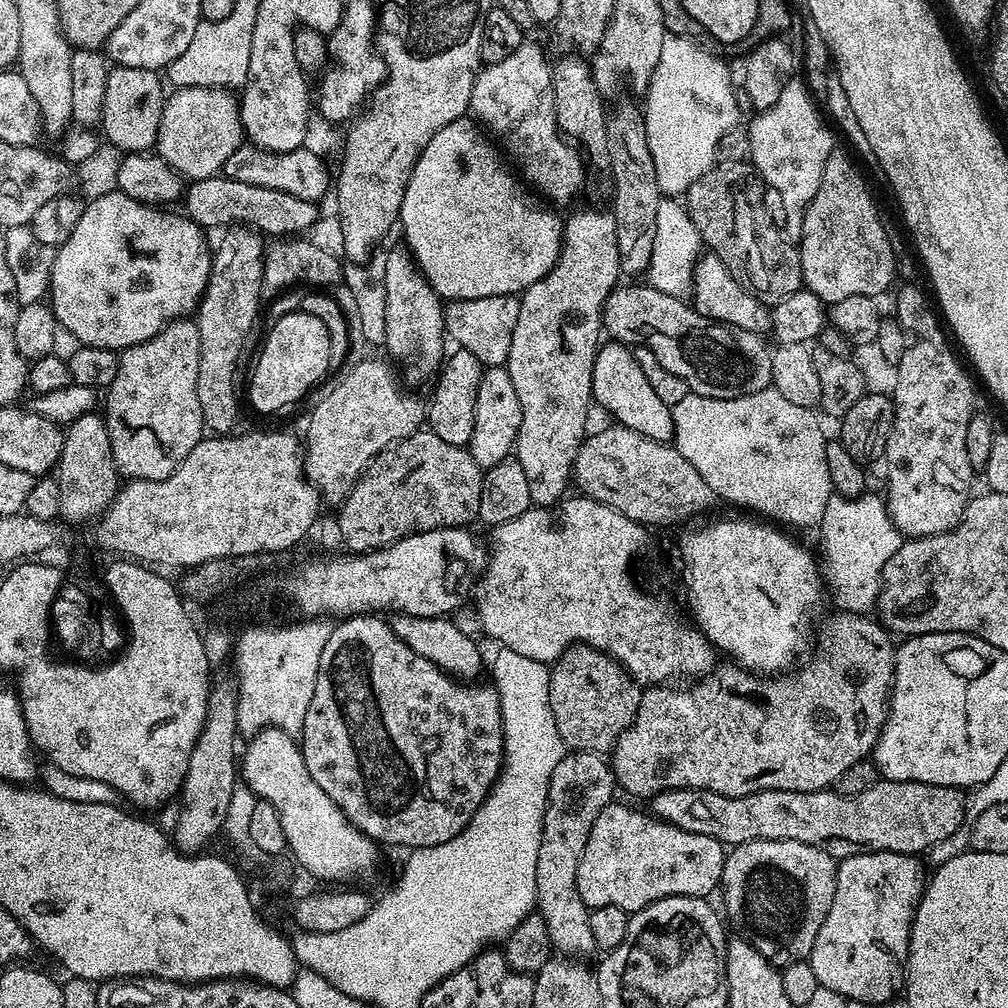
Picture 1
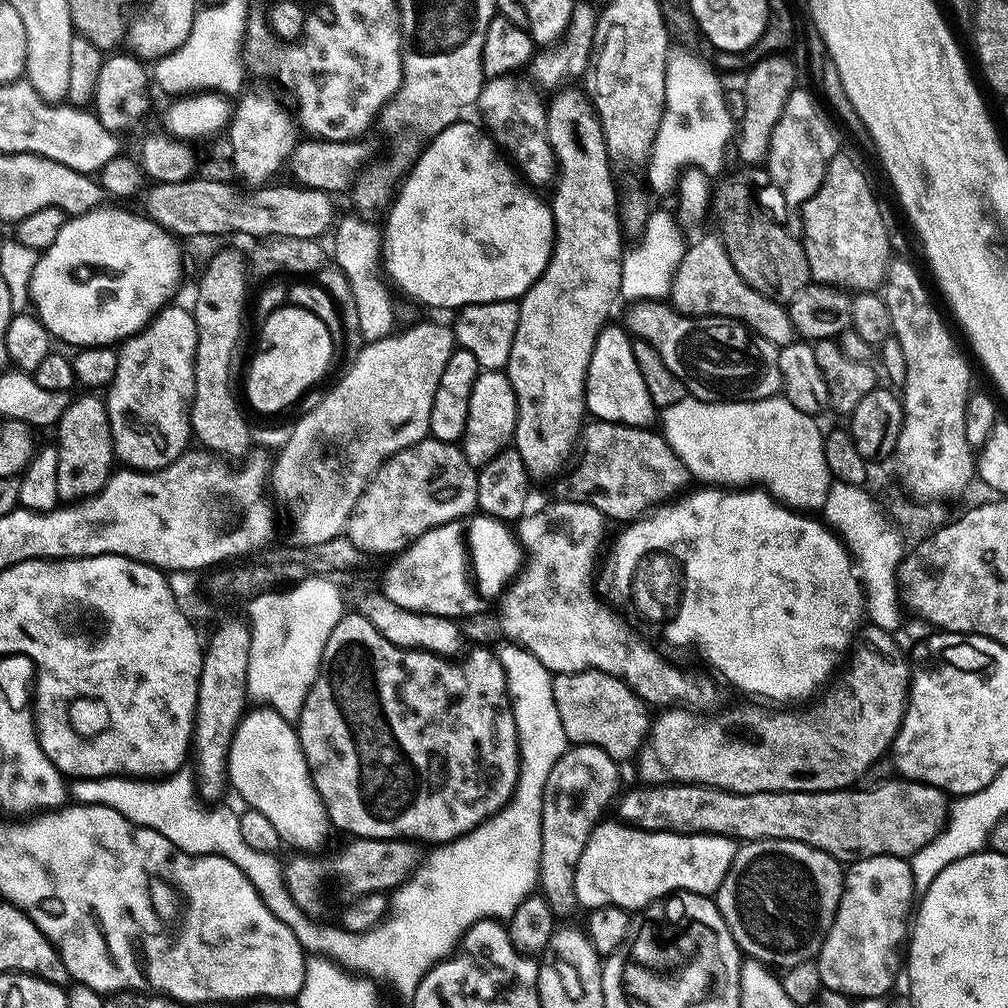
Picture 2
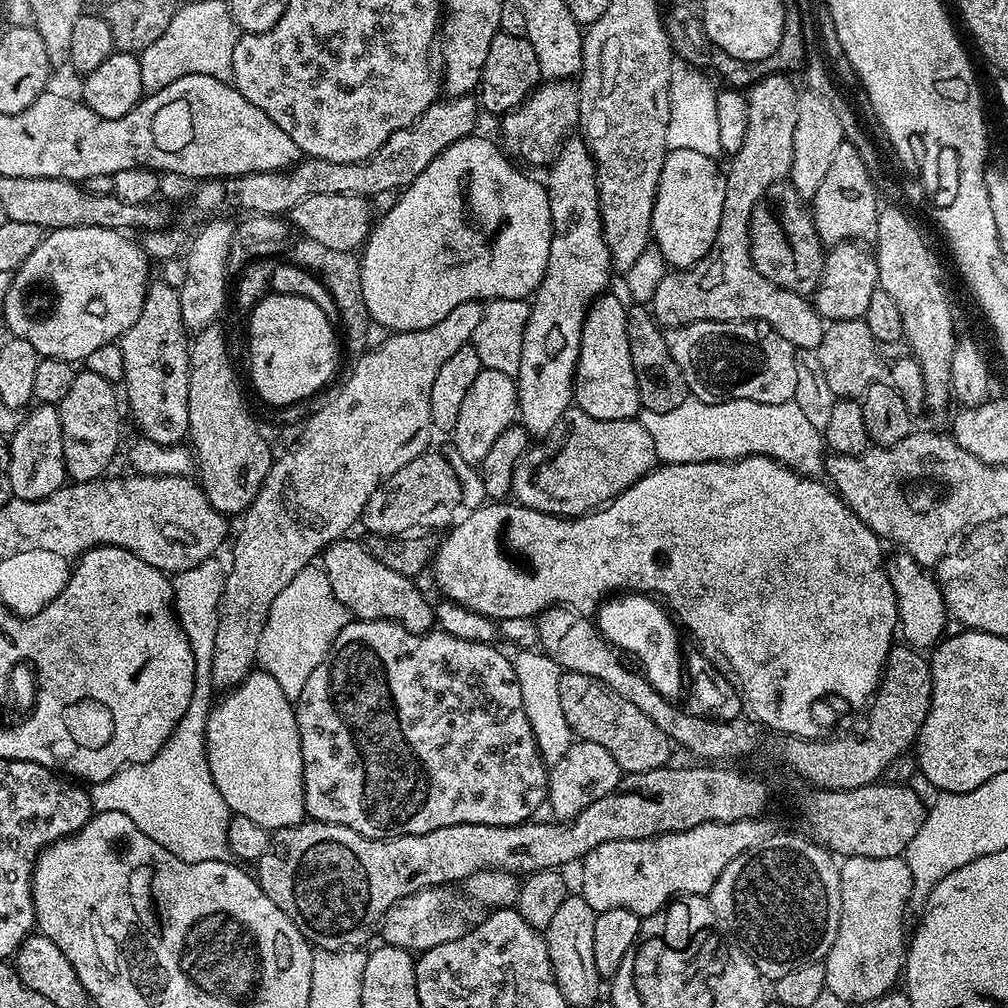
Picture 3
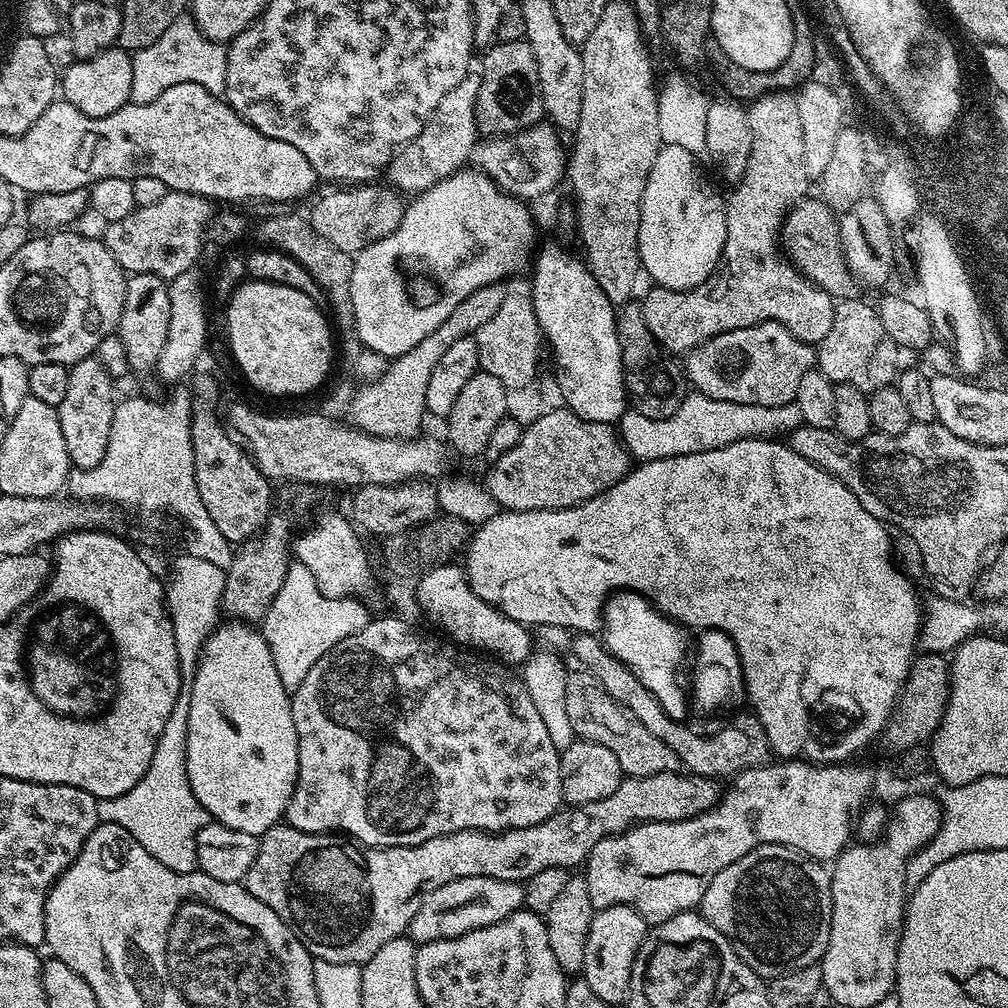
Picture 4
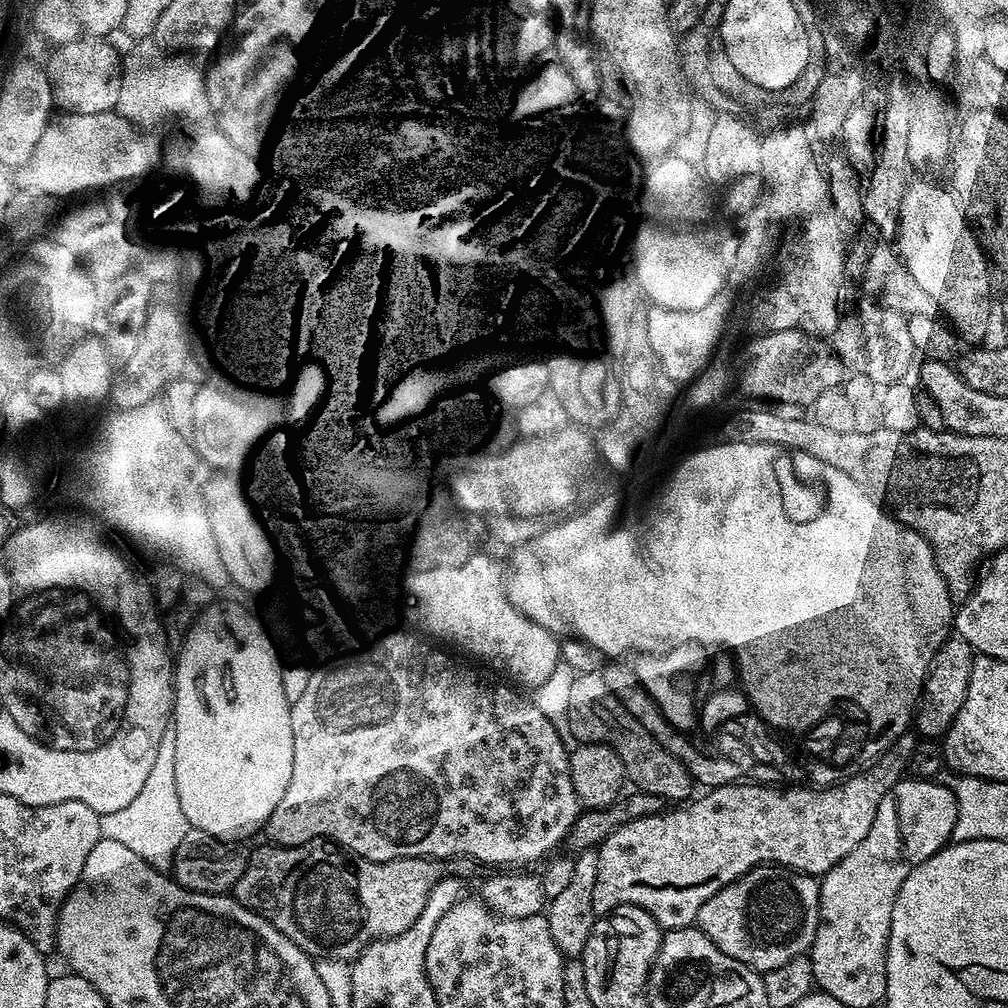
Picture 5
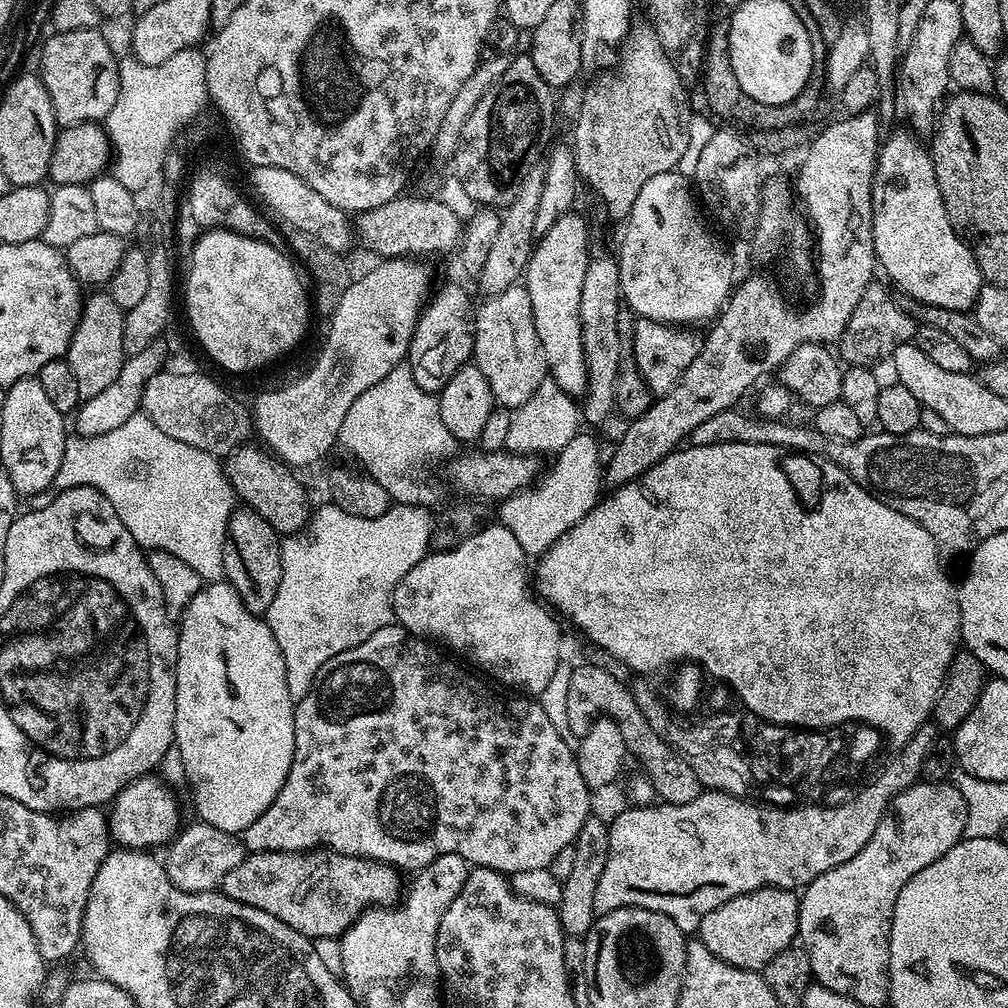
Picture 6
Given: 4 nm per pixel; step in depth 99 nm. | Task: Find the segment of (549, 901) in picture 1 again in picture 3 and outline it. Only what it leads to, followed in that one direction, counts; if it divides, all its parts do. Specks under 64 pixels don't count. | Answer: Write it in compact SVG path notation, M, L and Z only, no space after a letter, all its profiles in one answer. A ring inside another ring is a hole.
M577 739L570 750L566 750L566 754L562 754L562 758L558 758L558 762L548 768L547 807L552 807L552 812L556 815L553 817L557 821L573 820L582 810L586 810L586 806L590 806L590 802L606 798L606 794L618 787L621 779L620 767L614 758L610 758L610 750L598 746L598 742Z

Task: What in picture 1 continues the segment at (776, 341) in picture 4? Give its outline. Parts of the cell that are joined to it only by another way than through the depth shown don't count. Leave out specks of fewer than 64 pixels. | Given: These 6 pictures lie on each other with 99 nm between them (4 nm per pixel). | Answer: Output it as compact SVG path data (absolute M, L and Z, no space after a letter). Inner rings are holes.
M632 282L629 288L617 286L612 289L612 293L606 298L604 303L604 315L602 317L602 328L605 333L608 332L613 341L619 342L625 346L639 346L642 348L649 348L654 354L654 358L658 358L658 362L662 362L662 366L666 366L666 370L670 370L670 374L678 374L678 378L682 378L682 382L688 384L689 389L697 396L705 396L711 400L733 400L739 396L749 396L755 392L763 392L771 385L772 382L772 352L770 348L764 345L765 337L763 335L746 332L743 333L732 327L731 324L719 324L717 320L708 320L704 316L699 316L696 309L692 307L691 303L685 302L681 297L671 296L665 292L660 292L657 288L636 284L640 282Z

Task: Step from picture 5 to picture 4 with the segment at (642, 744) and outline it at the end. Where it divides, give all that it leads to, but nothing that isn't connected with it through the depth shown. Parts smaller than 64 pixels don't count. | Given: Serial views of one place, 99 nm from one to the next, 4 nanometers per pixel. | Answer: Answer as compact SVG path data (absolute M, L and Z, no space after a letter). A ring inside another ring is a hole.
M587 670L569 671L566 678L566 715L570 717L570 726L574 726L579 739L589 740L598 746L606 746L606 750L610 750L610 754L618 758L618 766L624 771L625 777L681 771L682 765L678 754L674 754L674 750L670 750L666 742L654 738L654 734L650 734L650 730L646 730L646 726L642 726L642 722L638 722L638 718L634 718L634 714L630 714L626 706L614 702L614 698L610 698L608 691Z

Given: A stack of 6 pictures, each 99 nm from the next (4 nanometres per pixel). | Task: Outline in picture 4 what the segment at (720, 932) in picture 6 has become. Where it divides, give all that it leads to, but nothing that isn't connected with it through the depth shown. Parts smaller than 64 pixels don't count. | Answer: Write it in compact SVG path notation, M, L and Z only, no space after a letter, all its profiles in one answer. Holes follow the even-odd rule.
M759 844L754 850L742 854L738 862L730 862L730 866L706 886L698 911L708 919L710 926L714 926L714 930L732 941L738 958L760 977L781 976L795 968L819 964L824 957L832 925L832 877L821 861L811 860L798 850L781 844Z

